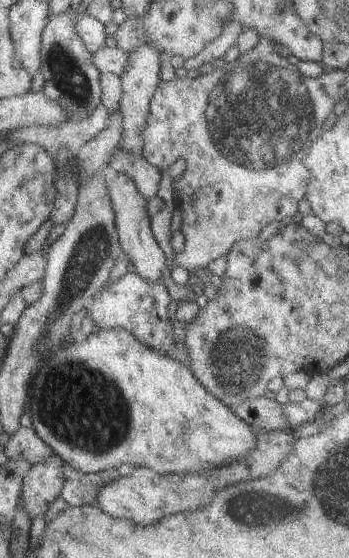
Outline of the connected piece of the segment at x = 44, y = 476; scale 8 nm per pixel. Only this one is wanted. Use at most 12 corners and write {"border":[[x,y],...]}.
{"border":[[65,461],[29,465],[19,503],[34,524],[62,497]]}

